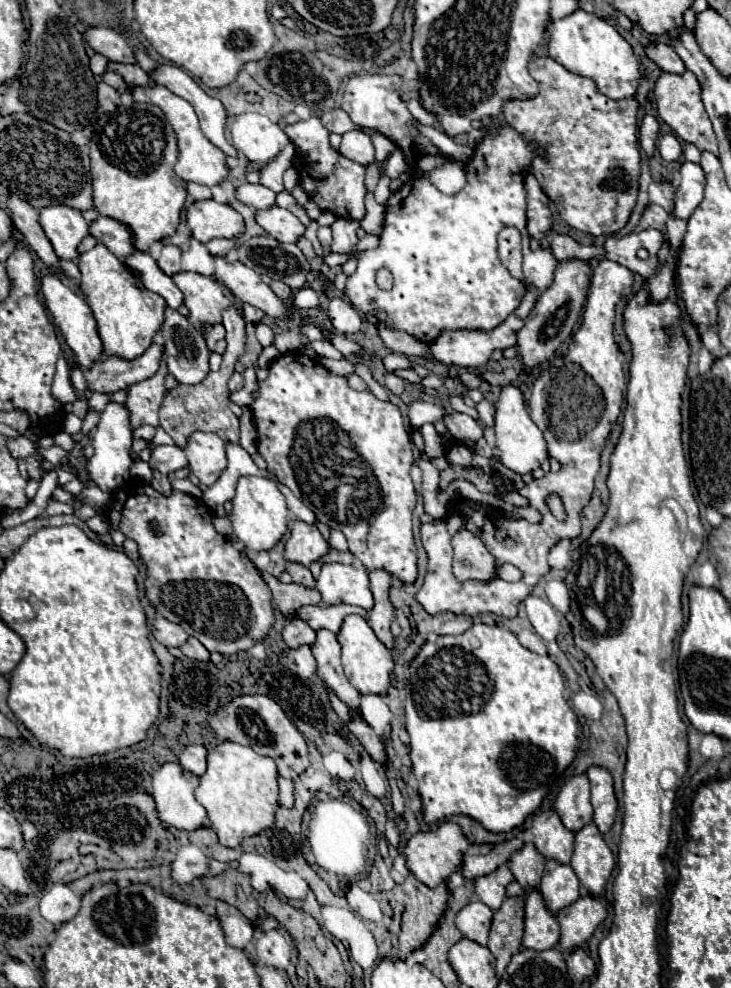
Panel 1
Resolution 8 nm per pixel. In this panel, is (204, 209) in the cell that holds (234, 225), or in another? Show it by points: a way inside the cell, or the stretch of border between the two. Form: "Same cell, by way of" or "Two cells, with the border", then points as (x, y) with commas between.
Same cell, by way of (218, 220)

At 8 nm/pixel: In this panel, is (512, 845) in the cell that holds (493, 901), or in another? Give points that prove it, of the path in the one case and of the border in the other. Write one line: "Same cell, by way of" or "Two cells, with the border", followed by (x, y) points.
Two cells, with the border (474, 881), (487, 876), (487, 874), (491, 874), (491, 872), (495, 872), (499, 866), (508, 863)

